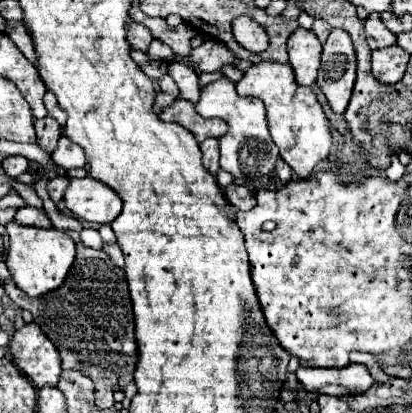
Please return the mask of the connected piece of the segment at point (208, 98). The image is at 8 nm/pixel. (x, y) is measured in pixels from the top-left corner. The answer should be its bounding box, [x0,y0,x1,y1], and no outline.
[196,77,280,180]

